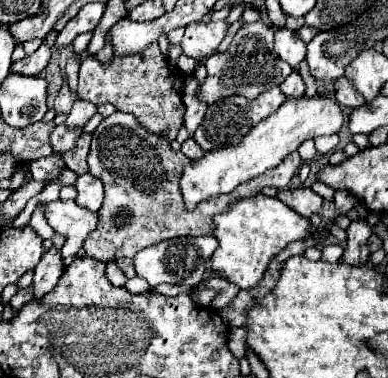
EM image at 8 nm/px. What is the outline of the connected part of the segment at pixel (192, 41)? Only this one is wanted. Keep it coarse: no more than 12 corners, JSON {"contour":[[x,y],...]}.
{"contour":[[225,21],[189,23],[181,49],[199,59],[215,53]]}

